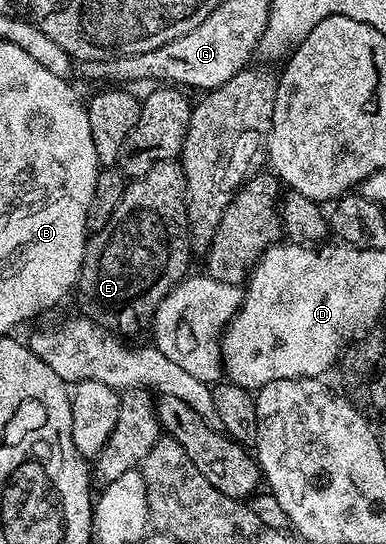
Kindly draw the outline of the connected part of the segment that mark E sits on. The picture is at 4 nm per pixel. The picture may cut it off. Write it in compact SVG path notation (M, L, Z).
M178 161L156 163L148 175L135 177L127 184L120 203L116 203L116 211L112 211L112 219L108 219L104 228L87 240L76 286L76 297L78 293L78 301L82 304L81 312L114 335L126 339L137 338L134 336L153 322L159 303L187 276L190 257L192 242L186 214L184 171Z

